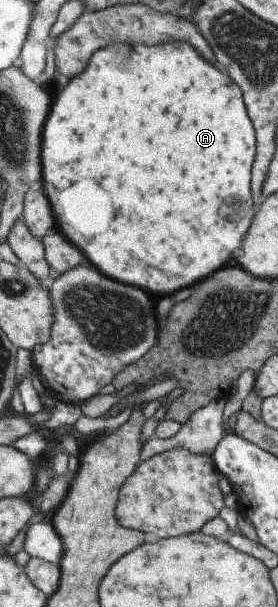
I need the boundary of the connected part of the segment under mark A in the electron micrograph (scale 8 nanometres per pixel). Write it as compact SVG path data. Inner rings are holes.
M173 41L166 42L160 45L132 45L131 43L119 43L106 46L91 57L90 64L87 65L87 70L79 76L74 76L71 82L67 83L67 86L58 92L55 99L55 110L51 110L51 118L46 122L46 128L43 131L43 144L42 144L42 163L43 163L43 176L41 182L44 185L44 189L47 190L47 196L50 199L50 203L55 209L55 216L57 222L57 229L71 240L75 242L87 256L91 262L95 262L95 266L99 266L99 270L103 270L103 274L111 274L111 278L119 278L119 282L127 282L127 284L133 284L133 286L143 286L145 290L151 290L155 294L173 294L177 290L183 290L187 286L193 286L195 282L201 282L205 278L209 278L211 274L215 274L217 270L221 270L225 267L225 264L229 263L231 254L242 248L243 241L245 240L251 228L251 222L256 217L257 204L253 204L254 190L251 190L251 168L254 168L254 162L256 159L256 153L258 152L258 138L255 130L254 122L251 120L250 112L246 105L245 95L243 94L242 86L239 86L238 82L225 74L225 69L221 66L217 66L209 59L205 58L203 54L199 52L190 42L185 41Z

